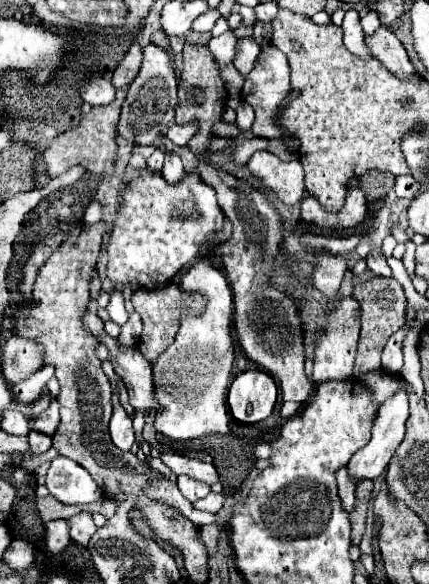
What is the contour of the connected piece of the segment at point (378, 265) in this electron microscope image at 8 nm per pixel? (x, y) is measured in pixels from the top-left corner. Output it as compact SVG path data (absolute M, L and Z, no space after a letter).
M372 249L370 259L368 259L368 269L370 269L372 273L382 271L382 275L384 275L384 277L392 277L392 271L390 271L390 267L386 265L384 255L380 255L380 249Z

